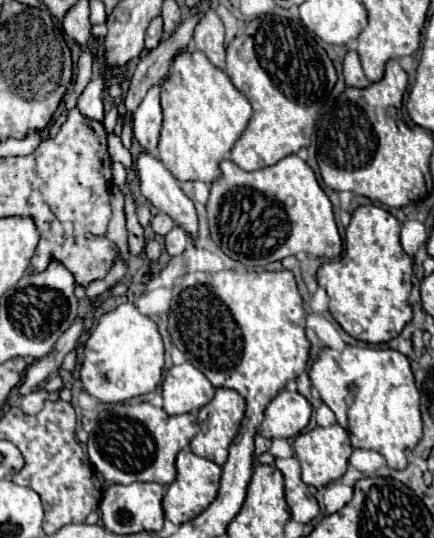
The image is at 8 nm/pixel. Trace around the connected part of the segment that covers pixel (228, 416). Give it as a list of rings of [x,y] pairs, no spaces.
[[[223,387],[215,389],[215,397],[205,407],[199,409],[199,433],[191,441],[191,451],[217,465],[223,465],[227,461],[229,445],[237,437],[243,413],[245,413],[245,399],[237,391]]]

